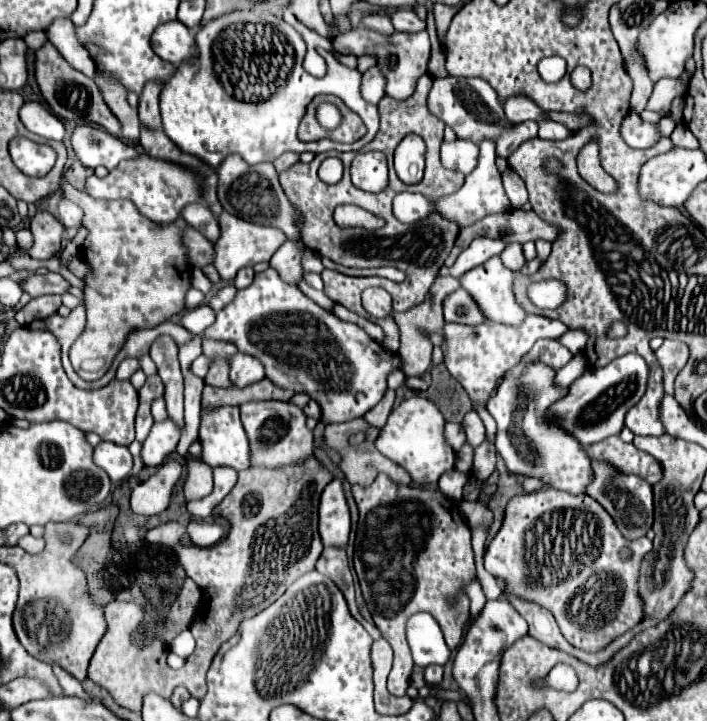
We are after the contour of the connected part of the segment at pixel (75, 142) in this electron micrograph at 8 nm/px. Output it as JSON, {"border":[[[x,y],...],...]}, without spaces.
{"border":[[[77,125],[71,133],[71,145],[75,155],[79,157],[79,161],[85,167],[107,167],[109,171],[117,167],[119,161],[123,159],[133,159],[139,153],[125,145],[121,139],[113,137],[111,133],[107,133],[103,127],[97,125]]]}

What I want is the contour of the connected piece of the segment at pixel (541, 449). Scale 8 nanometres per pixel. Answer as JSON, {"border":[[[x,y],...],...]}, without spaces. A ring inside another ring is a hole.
{"border":[[[519,363],[505,373],[501,385],[487,401],[487,411],[497,421],[495,447],[513,473],[539,477],[549,487],[581,495],[593,481],[591,461],[571,435],[555,427],[553,419],[543,419],[549,405],[565,395],[565,389],[555,387],[553,377],[555,371],[549,371],[543,363]]]}

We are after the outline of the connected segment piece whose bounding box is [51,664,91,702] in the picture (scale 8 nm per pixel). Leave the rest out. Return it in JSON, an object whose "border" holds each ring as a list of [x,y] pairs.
{"border":[[[57,664],[51,665],[53,672],[55,673],[58,681],[62,687],[63,693],[66,696],[76,696],[89,702],[91,699],[84,691],[81,683],[77,681],[74,677],[69,675],[64,669],[59,667]]]}

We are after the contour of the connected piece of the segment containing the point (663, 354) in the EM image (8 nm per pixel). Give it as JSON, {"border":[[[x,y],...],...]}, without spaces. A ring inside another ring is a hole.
{"border":[[[665,339],[665,343],[655,351],[655,357],[663,369],[663,389],[665,393],[673,395],[673,381],[677,373],[685,367],[689,359],[689,349],[681,341]]]}

